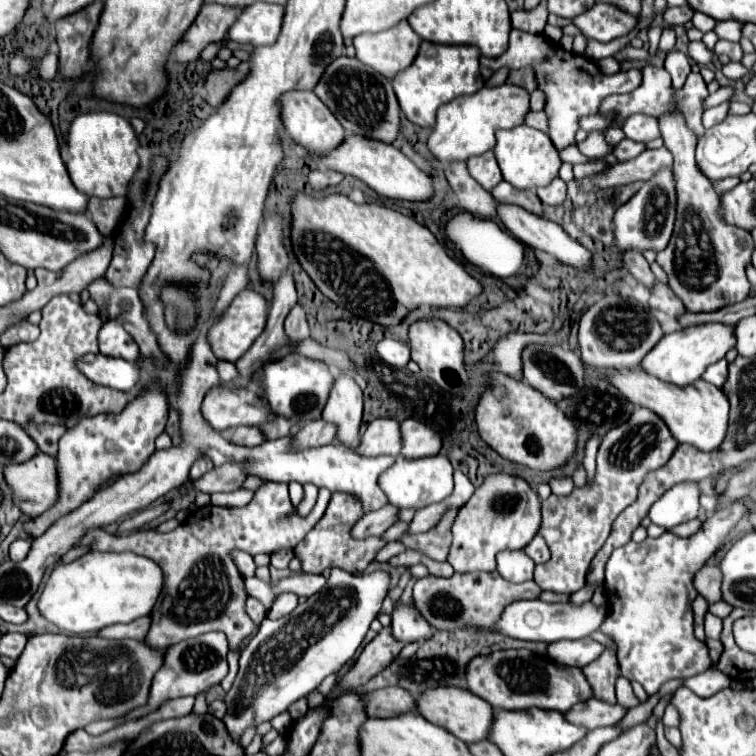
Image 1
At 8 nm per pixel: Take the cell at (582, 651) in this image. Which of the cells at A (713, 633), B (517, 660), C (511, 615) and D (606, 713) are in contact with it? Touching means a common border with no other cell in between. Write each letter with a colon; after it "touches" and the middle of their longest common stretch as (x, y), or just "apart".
A: apart
B: touches (563, 663)
C: touches (568, 639)
D: apart

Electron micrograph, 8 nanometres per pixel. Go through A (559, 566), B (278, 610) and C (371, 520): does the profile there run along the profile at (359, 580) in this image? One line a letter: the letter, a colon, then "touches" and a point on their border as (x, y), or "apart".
A: apart
B: touches (283, 615)
C: apart

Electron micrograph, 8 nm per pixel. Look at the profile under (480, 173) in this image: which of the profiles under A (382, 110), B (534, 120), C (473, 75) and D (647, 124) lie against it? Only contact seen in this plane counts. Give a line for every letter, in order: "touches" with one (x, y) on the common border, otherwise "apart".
A: apart
B: apart
C: apart
D: apart

